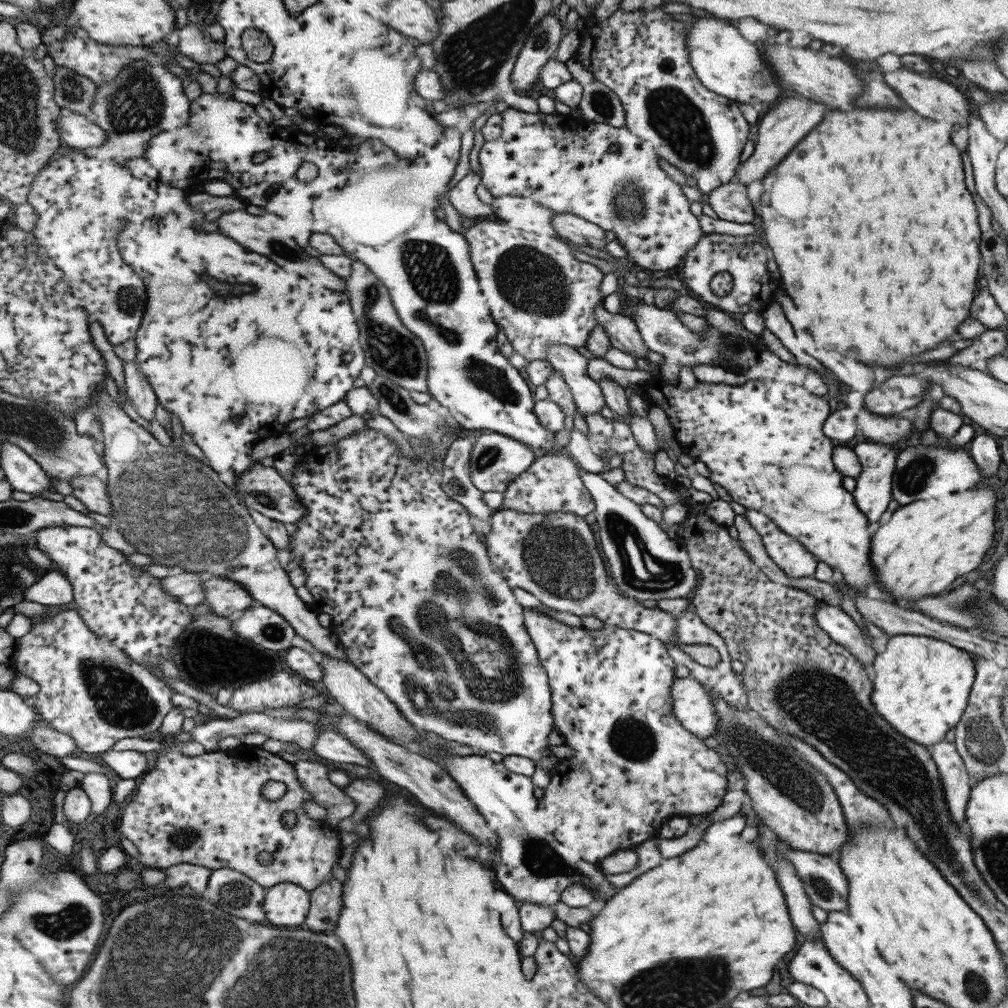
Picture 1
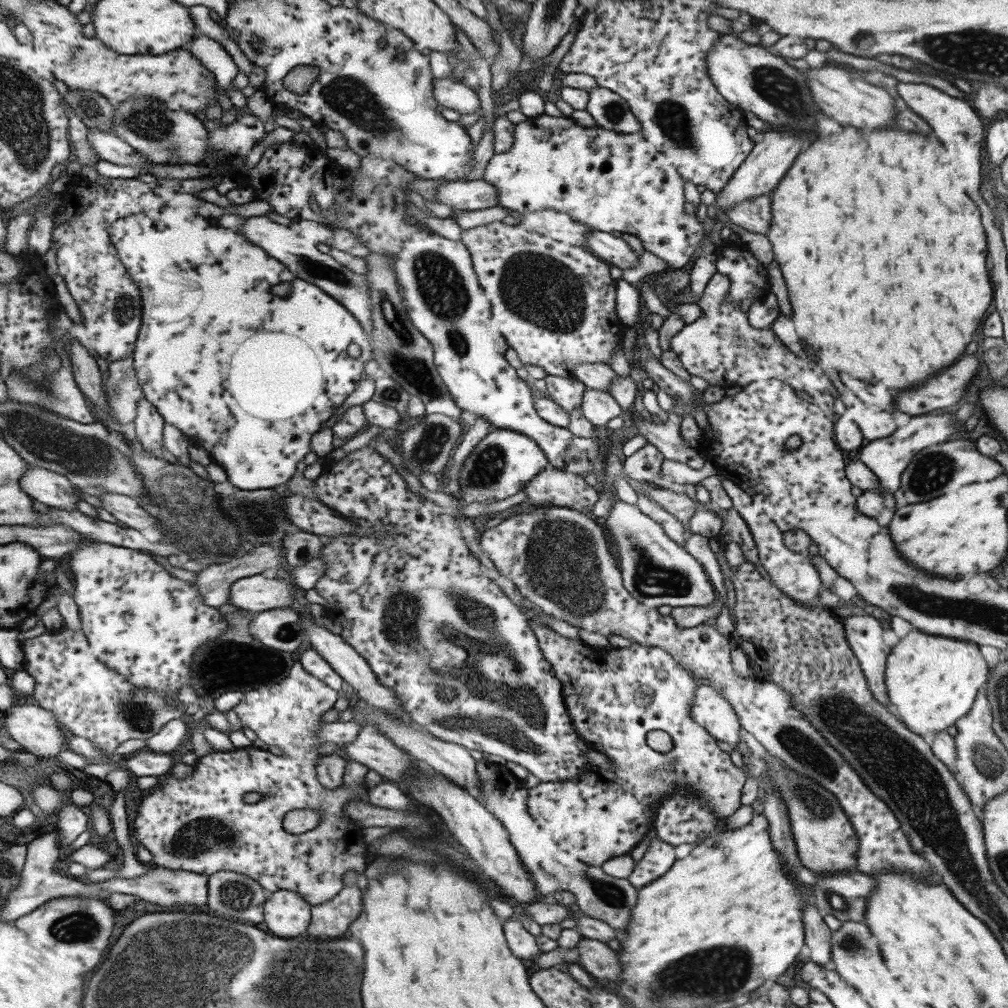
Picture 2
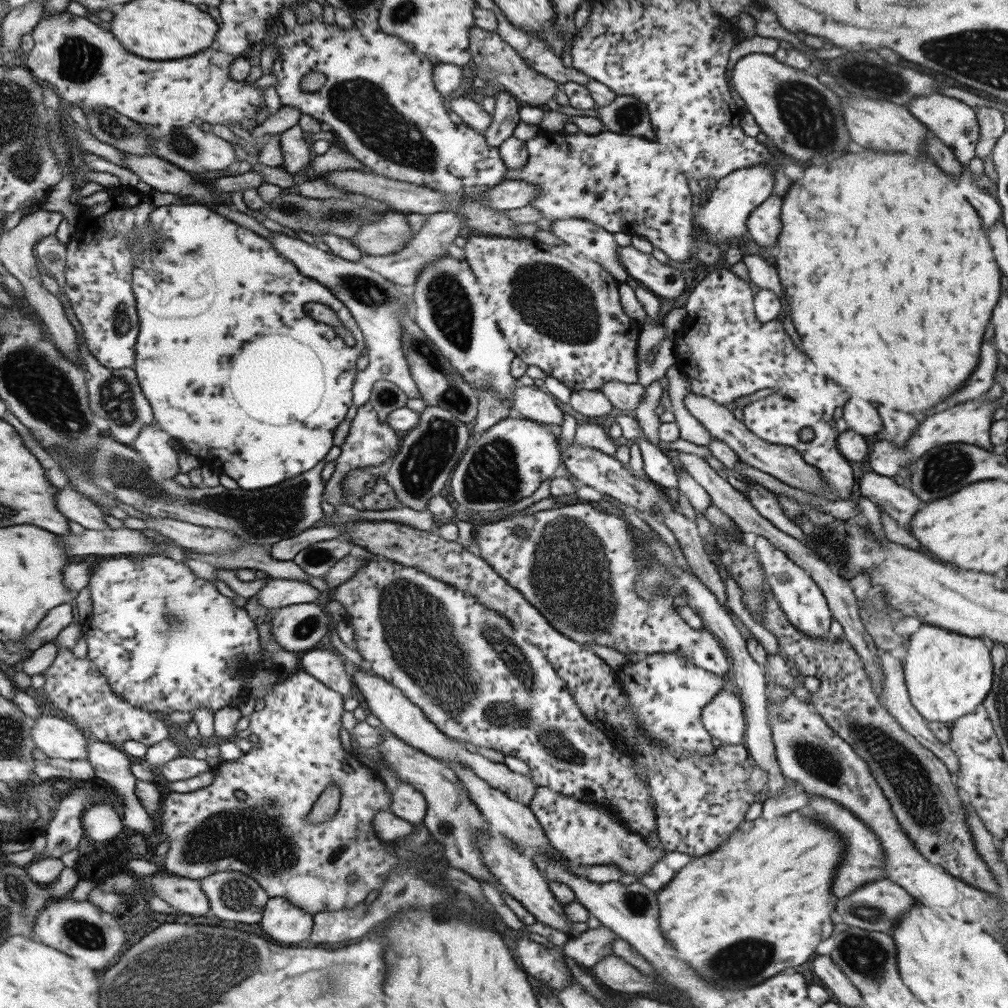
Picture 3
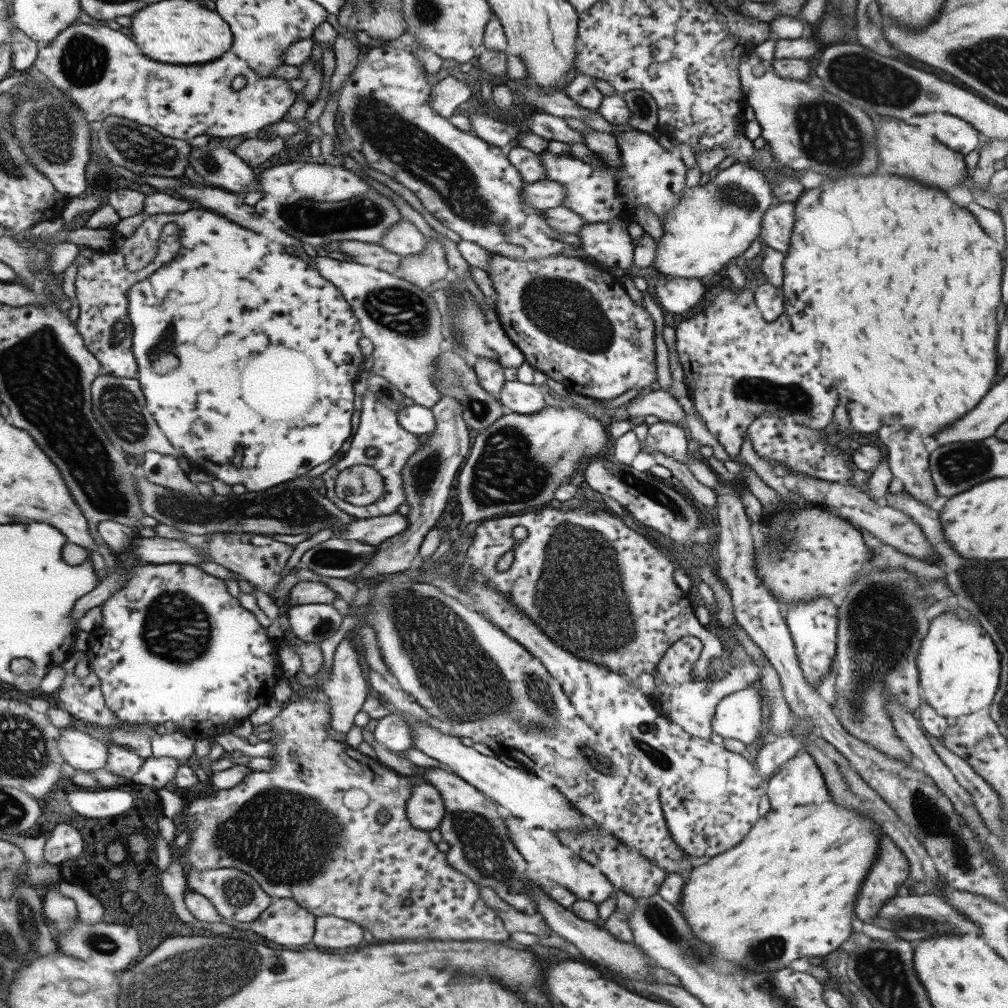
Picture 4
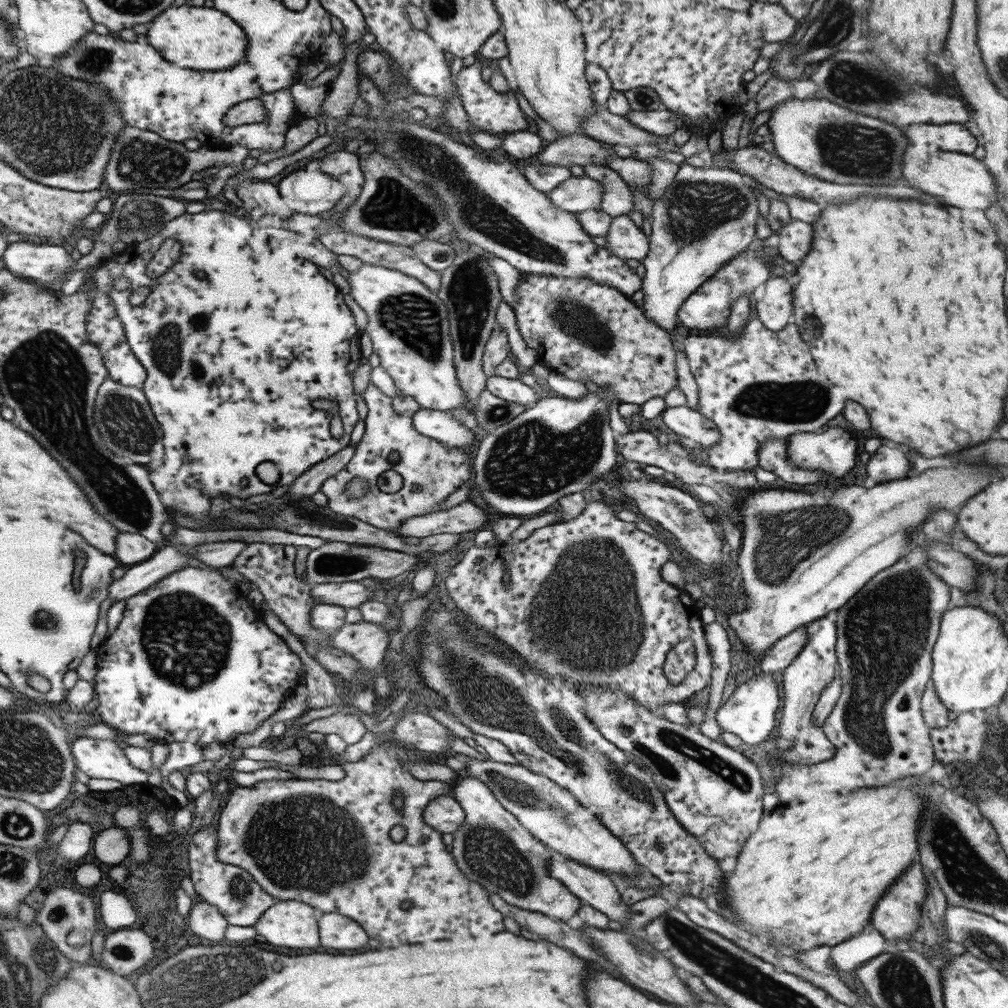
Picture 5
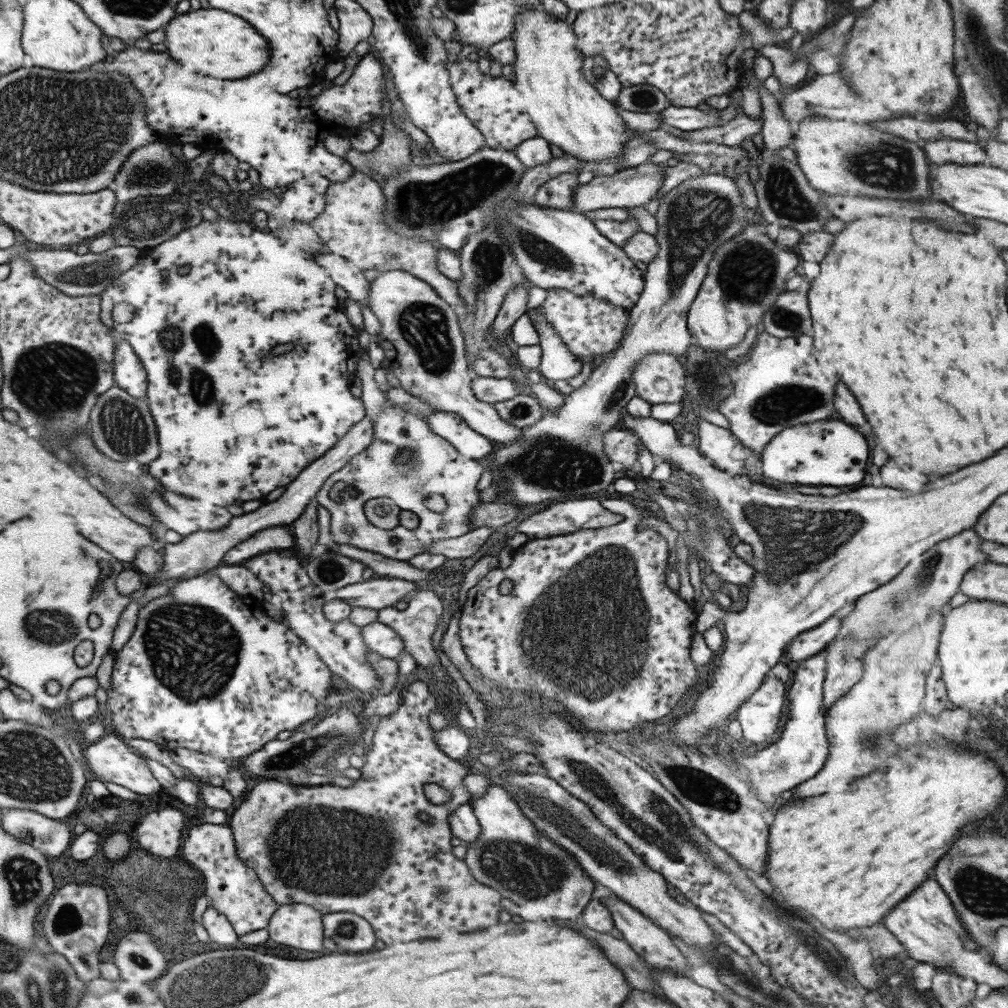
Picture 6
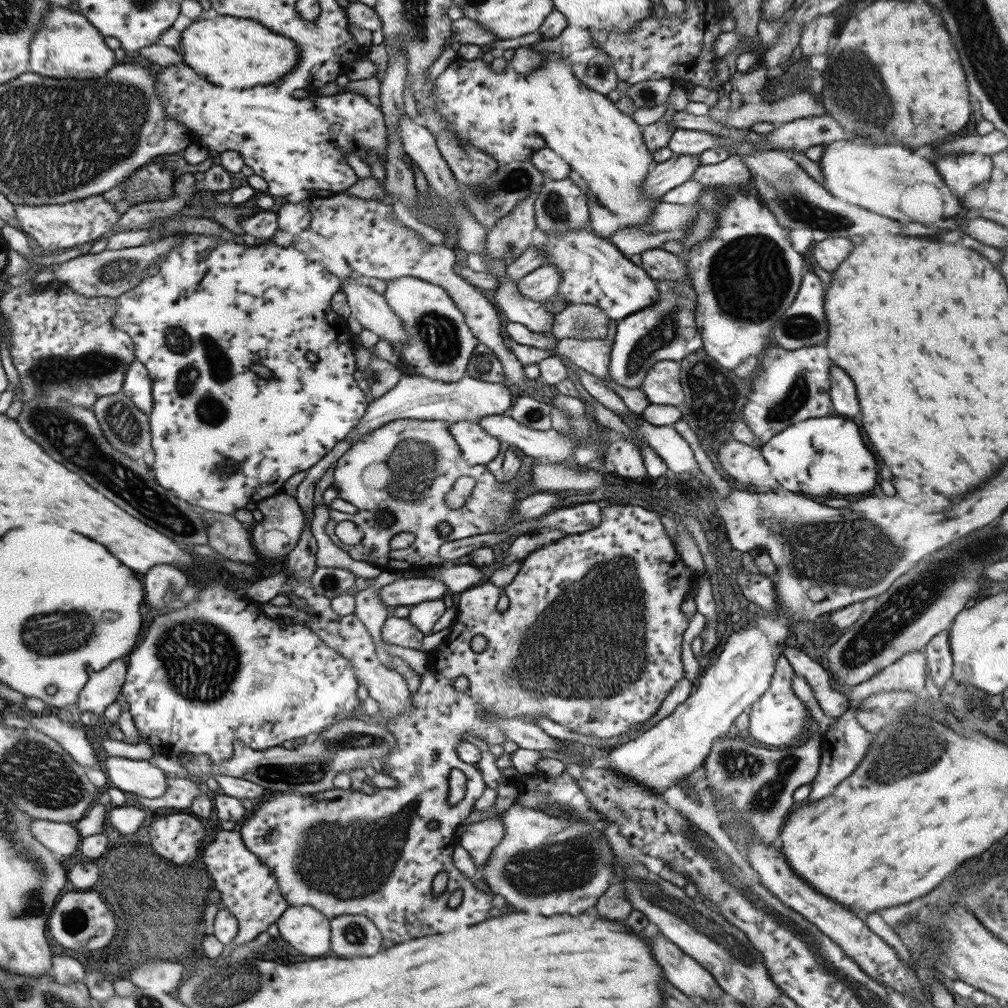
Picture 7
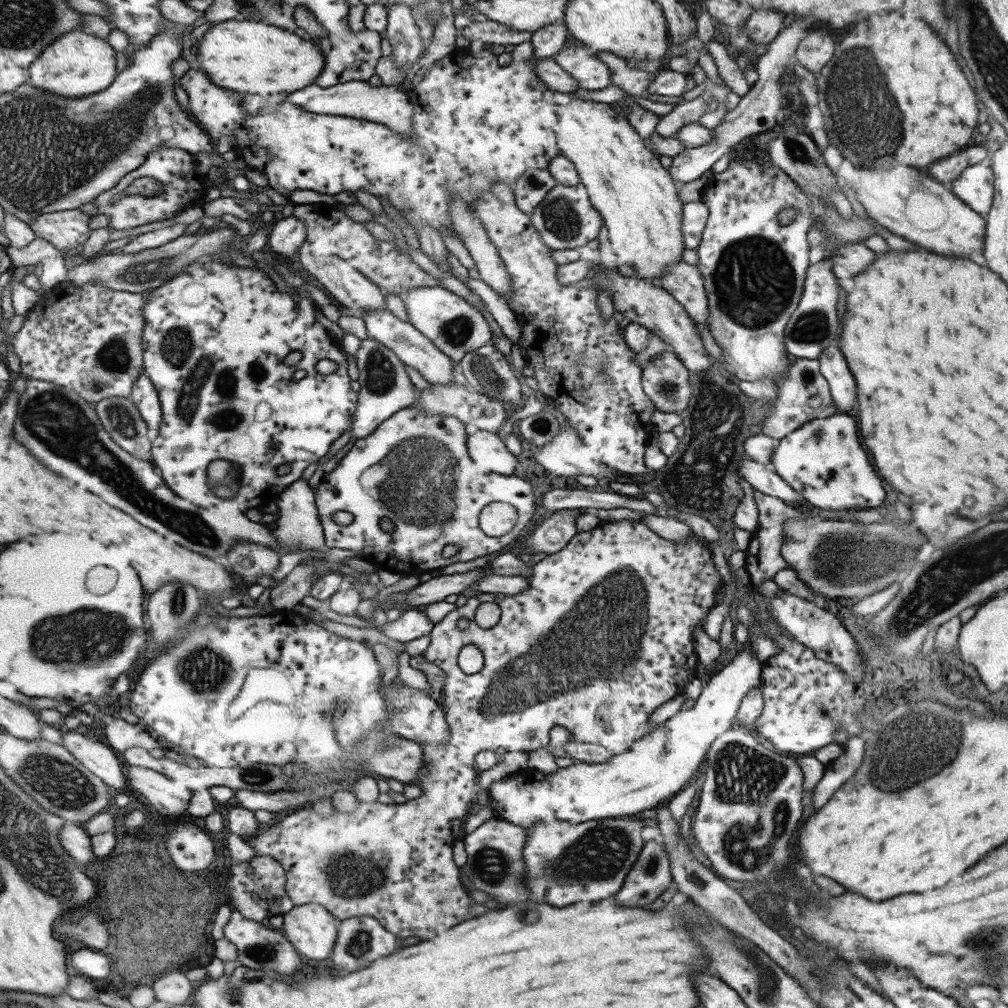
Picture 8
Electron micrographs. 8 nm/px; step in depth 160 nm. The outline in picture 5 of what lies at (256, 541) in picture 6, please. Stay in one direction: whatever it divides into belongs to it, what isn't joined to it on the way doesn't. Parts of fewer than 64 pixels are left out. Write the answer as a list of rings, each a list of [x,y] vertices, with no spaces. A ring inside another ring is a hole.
[[[216,541],[198,546],[194,550],[194,556],[208,566],[232,567],[240,552],[243,552],[247,545],[245,541]]]

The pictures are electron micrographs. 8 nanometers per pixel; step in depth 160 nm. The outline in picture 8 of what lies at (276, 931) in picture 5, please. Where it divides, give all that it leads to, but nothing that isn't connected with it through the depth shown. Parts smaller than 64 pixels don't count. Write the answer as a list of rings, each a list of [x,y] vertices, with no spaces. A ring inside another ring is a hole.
[[[309,903],[284,915],[281,930],[305,958],[325,960],[334,953],[341,923],[326,906]]]

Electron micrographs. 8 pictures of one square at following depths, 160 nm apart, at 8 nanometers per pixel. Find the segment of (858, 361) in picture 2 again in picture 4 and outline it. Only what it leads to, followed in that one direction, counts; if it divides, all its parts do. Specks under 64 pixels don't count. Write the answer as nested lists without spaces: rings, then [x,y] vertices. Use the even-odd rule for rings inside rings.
[[[879,172],[879,174],[867,174],[867,176],[841,176],[841,178],[837,178],[837,180],[827,180],[827,182],[825,182],[825,181],[824,181],[824,182],[821,182],[821,183],[820,183],[820,184],[818,184],[818,185],[817,185],[817,186],[816,186],[816,187],[815,187],[815,188],[813,188],[813,189],[804,189],[804,190],[803,190],[803,191],[802,191],[802,193],[801,193],[801,194],[800,194],[800,195],[799,195],[799,196],[798,196],[798,197],[797,197],[797,198],[796,198],[796,200],[795,200],[795,201],[794,201],[794,202],[793,202],[793,203],[794,203],[794,223],[793,223],[793,226],[792,226],[792,229],[791,229],[791,234],[792,234],[792,235],[791,235],[791,236],[790,236],[790,241],[789,241],[789,250],[787,250],[787,252],[785,252],[785,254],[784,254],[784,259],[783,259],[783,262],[782,262],[782,265],[783,265],[783,272],[782,272],[782,286],[781,286],[781,289],[782,289],[782,297],[783,297],[783,298],[784,298],[784,308],[785,308],[785,309],[784,309],[784,312],[783,312],[783,314],[785,314],[785,315],[786,315],[786,317],[787,317],[787,318],[788,318],[788,319],[789,319],[789,322],[790,322],[790,323],[791,323],[791,330],[794,330],[794,331],[795,331],[795,332],[796,332],[796,333],[797,333],[797,334],[798,334],[798,336],[799,336],[799,338],[800,338],[800,339],[801,339],[801,345],[802,345],[802,346],[803,346],[803,351],[804,351],[804,353],[805,353],[805,354],[806,354],[806,355],[807,355],[807,356],[808,356],[808,357],[809,357],[809,358],[811,358],[811,361],[812,361],[812,363],[813,363],[813,364],[814,364],[814,367],[815,367],[815,368],[816,368],[816,369],[817,369],[817,370],[819,370],[819,372],[820,372],[820,373],[821,373],[821,374],[823,374],[823,376],[824,376],[824,377],[825,377],[825,378],[827,378],[827,379],[831,379],[831,380],[833,380],[833,386],[835,386],[835,388],[837,388],[837,393],[838,393],[838,394],[837,394],[837,395],[840,395],[840,396],[841,396],[841,393],[843,393],[843,394],[845,394],[845,396],[847,396],[847,403],[846,403],[846,405],[845,405],[845,409],[846,409],[846,413],[847,413],[847,404],[849,404],[849,402],[855,402],[855,404],[859,404],[859,406],[861,406],[861,408],[863,408],[863,410],[865,410],[865,412],[871,412],[871,414],[873,414],[873,416],[875,416],[875,418],[877,418],[877,422],[879,422],[879,428],[881,428],[881,426],[899,426],[899,428],[903,428],[903,429],[905,429],[905,428],[909,428],[909,430],[917,430],[917,432],[919,432],[919,434],[921,434],[921,438],[925,438],[925,436],[933,436],[933,434],[935,434],[935,432],[937,432],[937,430],[939,430],[939,428],[943,428],[943,426],[947,426],[947,424],[951,424],[951,422],[953,422],[953,420],[957,420],[957,418],[959,418],[959,416],[963,416],[963,414],[965,414],[965,412],[967,412],[967,410],[971,410],[971,408],[973,408],[973,406],[975,406],[975,404],[977,404],[977,402],[979,402],[979,400],[981,400],[981,398],[983,398],[983,394],[985,394],[985,392],[987,392],[987,390],[989,390],[989,388],[991,388],[991,382],[993,382],[993,378],[995,378],[995,370],[997,370],[997,358],[995,358],[995,336],[997,336],[997,322],[995,322],[995,310],[997,310],[997,306],[999,306],[999,298],[1001,298],[1001,296],[999,296],[999,282],[1001,282],[1001,276],[1002,276],[1002,264],[1001,264],[1001,261],[1002,261],[1002,257],[1001,257],[1001,254],[1000,254],[1000,253],[999,253],[999,252],[998,252],[998,250],[997,250],[997,249],[996,249],[996,247],[995,247],[995,246],[993,246],[993,244],[995,244],[995,242],[993,242],[993,240],[991,240],[991,238],[989,238],[989,237],[988,237],[988,236],[987,236],[987,235],[986,235],[986,234],[983,234],[983,230],[981,230],[981,228],[979,228],[979,224],[977,224],[977,221],[976,221],[976,220],[975,220],[975,218],[973,218],[973,216],[971,216],[971,214],[969,214],[969,212],[967,212],[967,210],[965,210],[965,208],[961,208],[961,206],[957,206],[957,204],[955,204],[955,202],[951,202],[951,200],[949,200],[949,198],[947,198],[947,194],[945,194],[945,192],[941,192],[941,190],[937,190],[937,188],[935,188],[935,186],[923,186],[923,184],[919,184],[919,182],[915,182],[915,180],[911,180],[911,178],[899,178],[899,176],[893,176],[893,174],[881,174],[881,172]]]

